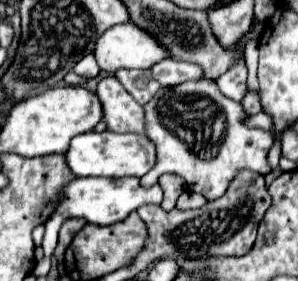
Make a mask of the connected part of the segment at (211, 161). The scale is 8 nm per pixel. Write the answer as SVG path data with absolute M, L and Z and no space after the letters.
M196 80L196 82L182 82L172 88L160 88L158 94L144 106L146 110L146 130L148 136L156 144L156 166L140 178L144 186L152 186L160 174L174 172L184 178L190 192L202 194L206 200L216 200L228 190L230 182L236 178L240 170L252 170L262 176L266 176L272 168L268 164L268 150L274 142L270 132L264 132L260 128L246 128L242 124L242 118L246 116L240 102L234 102L230 98L224 98L220 94L218 86L210 80Z

